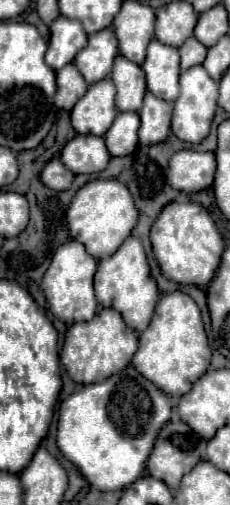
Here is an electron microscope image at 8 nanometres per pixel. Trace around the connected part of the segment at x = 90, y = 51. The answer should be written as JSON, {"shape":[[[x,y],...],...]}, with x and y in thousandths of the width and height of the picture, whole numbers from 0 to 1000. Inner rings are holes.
{"shape":[[[452,55],[383,75],[383,91],[330,107],[330,131],[383,166],[435,162],[487,143],[487,123],[513,111],[513,83],[487,55]]]}

